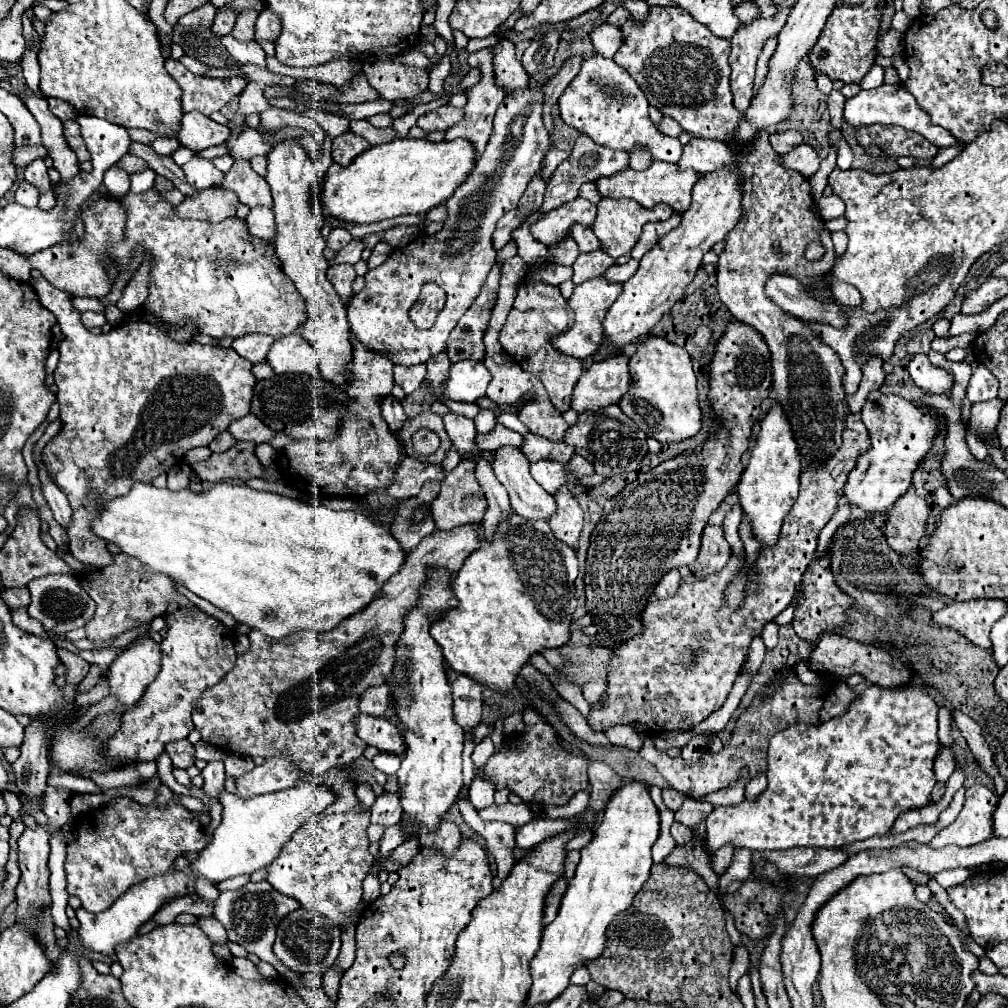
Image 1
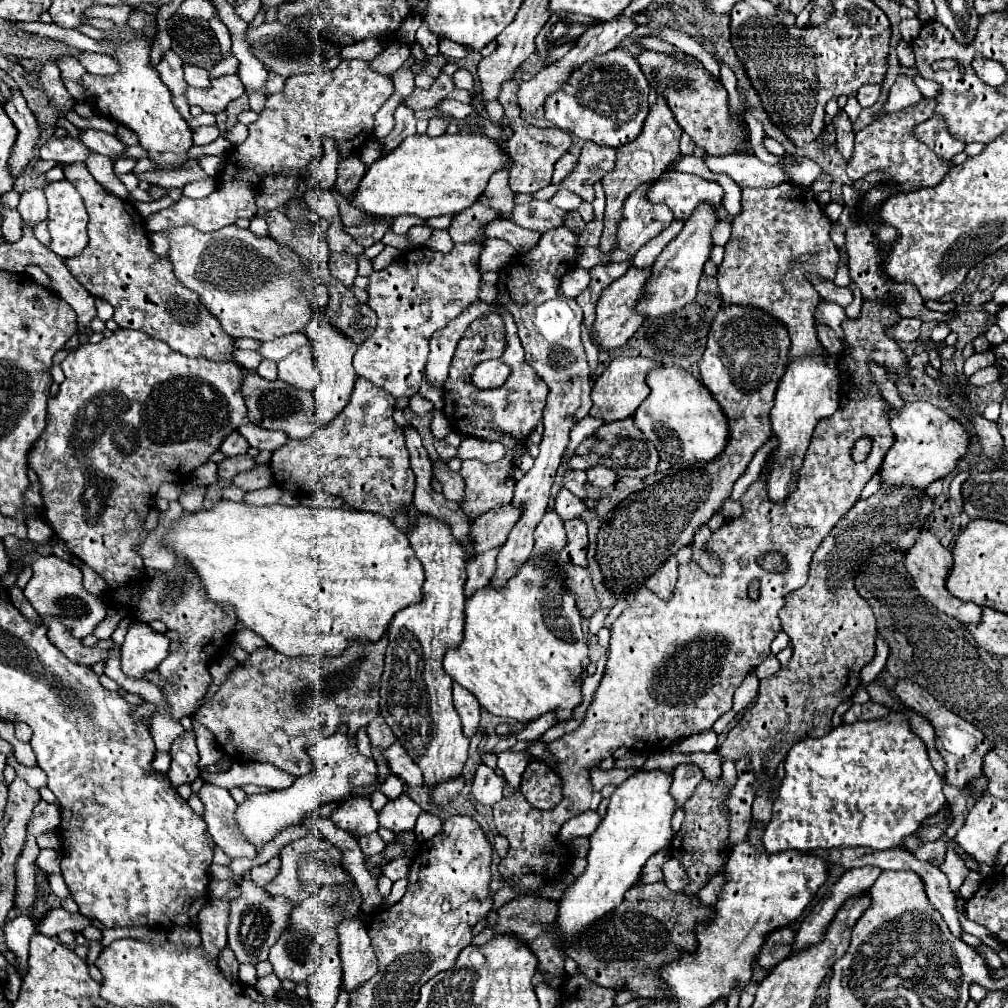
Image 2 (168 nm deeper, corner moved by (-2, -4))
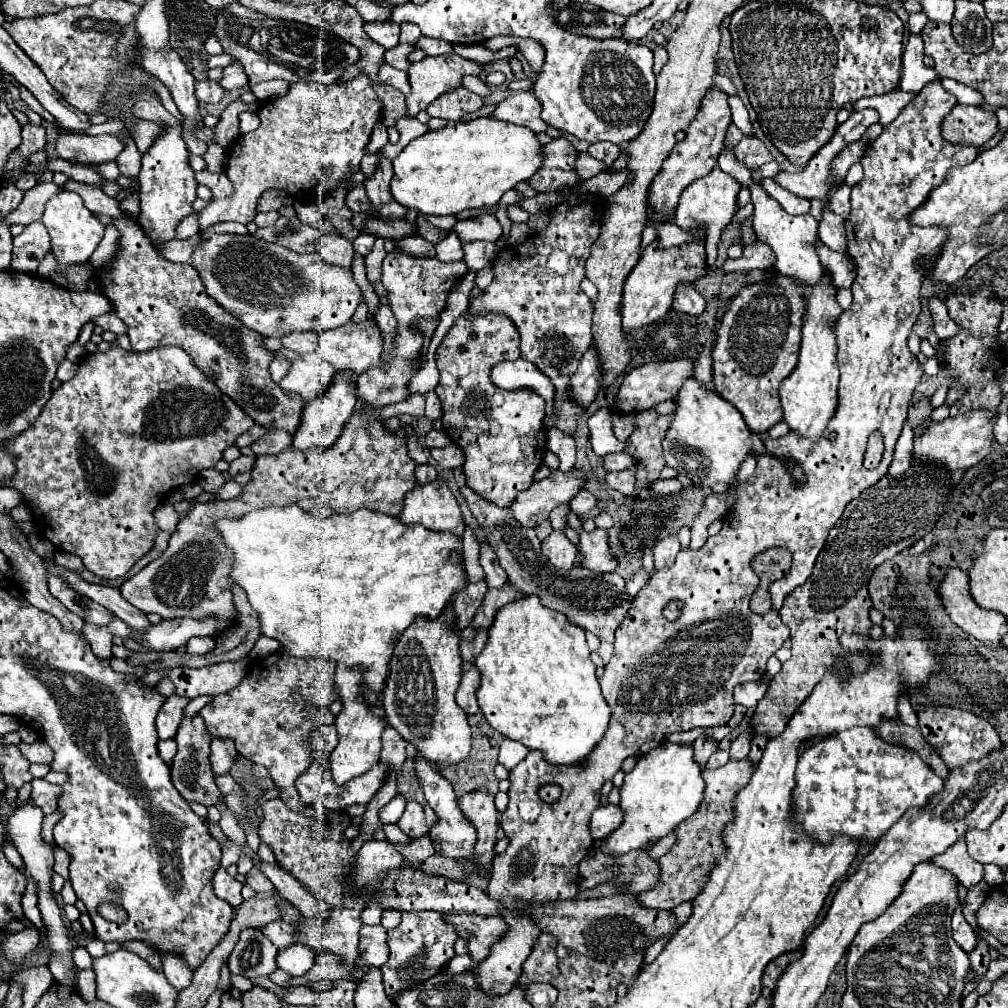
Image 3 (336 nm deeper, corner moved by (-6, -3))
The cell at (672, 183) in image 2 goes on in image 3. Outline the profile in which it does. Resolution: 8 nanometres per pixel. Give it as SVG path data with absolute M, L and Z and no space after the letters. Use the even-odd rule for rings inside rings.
M716 165L708 175L704 175L702 179L696 179L690 187L686 187L686 191L682 193L682 199L676 207L676 225L678 227L682 227L682 229L703 227L706 230L705 250L710 267L713 267L716 262L720 235L732 223L734 213L738 211L738 191L740 191L740 183Z

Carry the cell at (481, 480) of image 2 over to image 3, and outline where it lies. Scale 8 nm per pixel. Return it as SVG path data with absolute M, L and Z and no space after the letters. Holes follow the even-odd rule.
M482 313L482 315L460 315L446 337L442 339L436 351L436 367L440 371L440 381L436 393L444 405L442 425L448 437L464 451L464 465L462 471L466 475L466 485L484 495L486 501L498 507L510 507L520 491L526 491L534 483L534 473L542 465L542 457L546 451L546 429L544 429L544 401L530 391L502 391L490 379L490 371L500 361L514 361L520 357L520 335L516 325L496 313Z

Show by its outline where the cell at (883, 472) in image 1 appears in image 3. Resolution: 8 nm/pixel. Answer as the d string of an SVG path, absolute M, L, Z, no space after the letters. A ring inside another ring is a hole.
M974 409L958 417L948 417L942 423L932 423L922 437L914 439L914 463L938 461L948 467L950 473L964 471L980 463L992 451L992 427L998 413L988 409Z

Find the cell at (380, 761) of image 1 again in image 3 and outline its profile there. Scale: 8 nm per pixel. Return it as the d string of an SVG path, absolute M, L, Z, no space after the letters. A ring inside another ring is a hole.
M396 795L388 805L384 805L384 807L380 809L380 813L378 813L380 823L382 823L382 825L396 823L396 821L400 819L400 815L402 815L404 807L406 807L406 799L404 799L402 795Z

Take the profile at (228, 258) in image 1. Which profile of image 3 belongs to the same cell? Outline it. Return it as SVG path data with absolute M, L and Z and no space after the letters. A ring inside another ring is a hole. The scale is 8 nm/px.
M212 235L208 241L200 241L198 251L192 255L194 267L200 273L206 291L226 311L242 319L242 323L264 337L284 337L294 331L326 331L348 323L356 307L364 301L364 293L356 285L352 271L336 265L328 265L316 253L298 255L286 247L260 241L254 235Z

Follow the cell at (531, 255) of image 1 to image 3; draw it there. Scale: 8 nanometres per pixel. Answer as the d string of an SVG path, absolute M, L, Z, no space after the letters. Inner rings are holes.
M480 213L476 217L458 221L454 227L460 243L472 241L498 241L502 235L502 225L490 213Z

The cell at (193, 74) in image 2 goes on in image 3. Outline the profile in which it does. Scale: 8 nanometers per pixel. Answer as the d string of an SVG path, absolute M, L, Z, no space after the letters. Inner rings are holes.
M196 81L196 97L204 103L218 103L222 99L224 89L216 81Z

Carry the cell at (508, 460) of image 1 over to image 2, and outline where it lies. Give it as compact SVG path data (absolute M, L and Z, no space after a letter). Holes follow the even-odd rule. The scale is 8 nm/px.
M546 510L542 520L536 526L534 532L534 552L542 554L548 548L554 548L560 552L566 546L566 532L564 532L564 522L554 510Z

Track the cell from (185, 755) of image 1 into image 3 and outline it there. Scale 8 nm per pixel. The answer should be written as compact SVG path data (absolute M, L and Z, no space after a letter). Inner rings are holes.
M196 713L194 717L182 719L176 733L178 753L174 755L170 771L172 771L172 783L178 789L178 793L186 799L186 803L200 803L204 807L212 807L222 797L220 789L216 787L216 781L214 781L216 775L210 765L210 741L212 741L212 735L206 731L206 725L200 713Z

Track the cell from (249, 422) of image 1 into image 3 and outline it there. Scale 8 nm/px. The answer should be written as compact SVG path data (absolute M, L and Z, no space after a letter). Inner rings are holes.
M272 429L264 437L260 437L256 443L250 445L254 455L276 455L292 445L292 435L286 431Z

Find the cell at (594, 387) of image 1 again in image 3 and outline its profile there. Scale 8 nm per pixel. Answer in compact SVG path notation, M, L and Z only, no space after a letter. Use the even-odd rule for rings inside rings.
M678 359L678 361L666 361L666 363L648 363L638 369L632 369L620 387L618 401L616 401L616 411L618 413L636 413L636 411L646 411L652 409L654 405L674 399L678 391L682 389L684 381L694 373L694 361L690 359Z

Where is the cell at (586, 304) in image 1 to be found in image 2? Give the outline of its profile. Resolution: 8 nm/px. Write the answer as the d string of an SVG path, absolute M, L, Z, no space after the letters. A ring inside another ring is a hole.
M630 266L630 270L622 278L614 280L608 288L602 290L600 300L596 304L596 320L592 324L592 340L600 350L612 350L612 348L624 346L628 342L628 338L644 322L644 318L634 312L634 306L636 306L638 298L642 296L642 288L644 288L644 282L648 280L648 276L650 276L650 268L638 270L638 268Z

